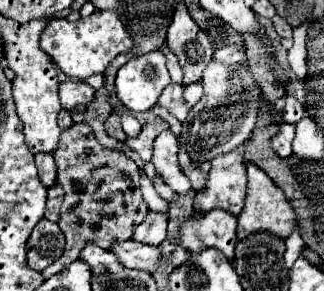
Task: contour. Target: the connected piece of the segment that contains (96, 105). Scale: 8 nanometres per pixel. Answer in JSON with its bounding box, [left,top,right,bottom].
[70,88,144,172]

